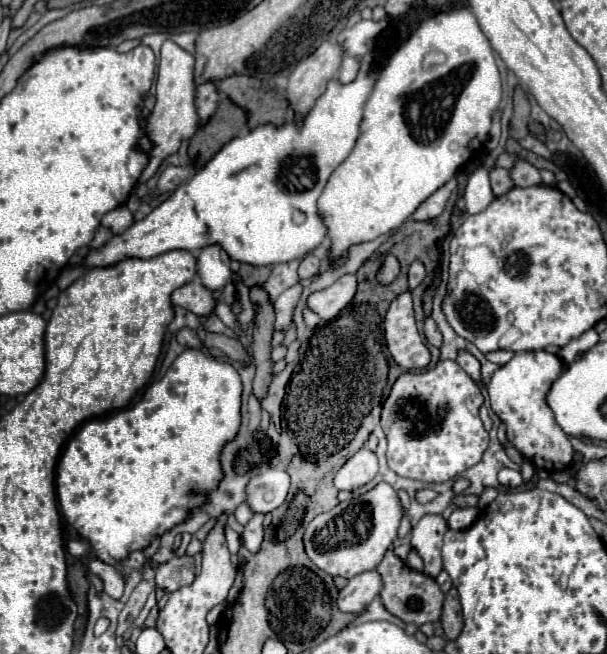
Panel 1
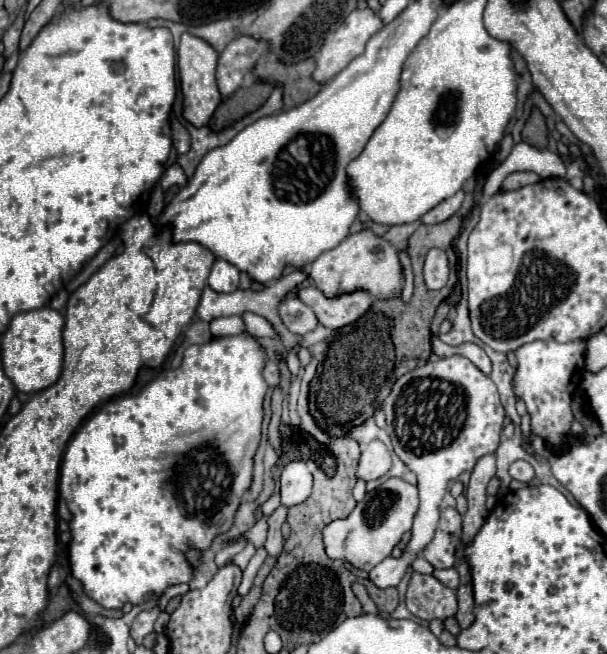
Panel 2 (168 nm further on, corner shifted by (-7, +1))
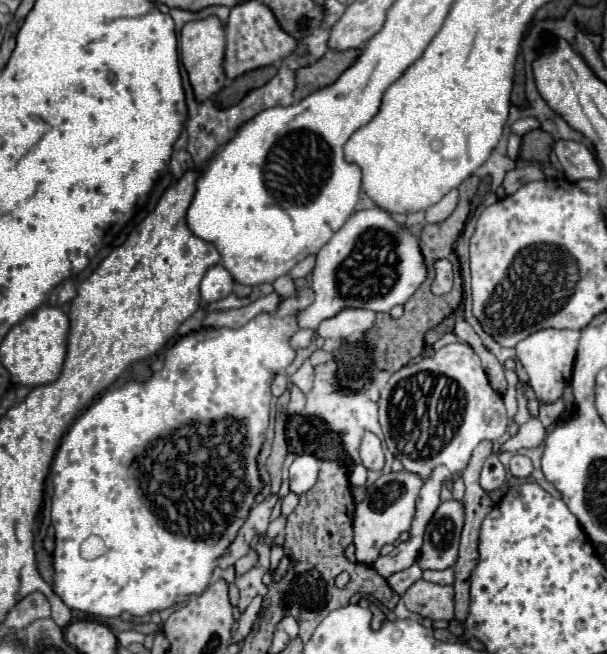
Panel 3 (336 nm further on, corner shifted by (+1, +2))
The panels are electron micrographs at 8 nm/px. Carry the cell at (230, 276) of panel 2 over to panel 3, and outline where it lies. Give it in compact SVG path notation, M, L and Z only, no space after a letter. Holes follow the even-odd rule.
M216 264L212 266L206 276L202 278L202 284L200 284L200 292L202 292L202 302L210 304L210 302L218 302L226 296L232 294L232 286L234 286L234 280L230 276L230 272Z

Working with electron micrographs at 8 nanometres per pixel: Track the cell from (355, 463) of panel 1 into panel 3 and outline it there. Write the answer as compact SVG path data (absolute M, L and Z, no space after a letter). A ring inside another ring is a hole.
M372 432L364 434L362 446L360 446L360 456L362 456L362 462L368 470L382 470L384 452L382 452L382 444L376 434L372 434Z

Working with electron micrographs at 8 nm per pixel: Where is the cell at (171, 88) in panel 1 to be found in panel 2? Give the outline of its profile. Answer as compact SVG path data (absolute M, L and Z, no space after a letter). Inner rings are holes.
M184 33L180 37L180 45L178 45L178 75L180 75L180 91L182 91L182 117L192 123L194 127L204 127L212 113L216 111L218 103L220 103L220 91L214 79L214 71L216 71L216 63L218 63L218 53L202 39Z

